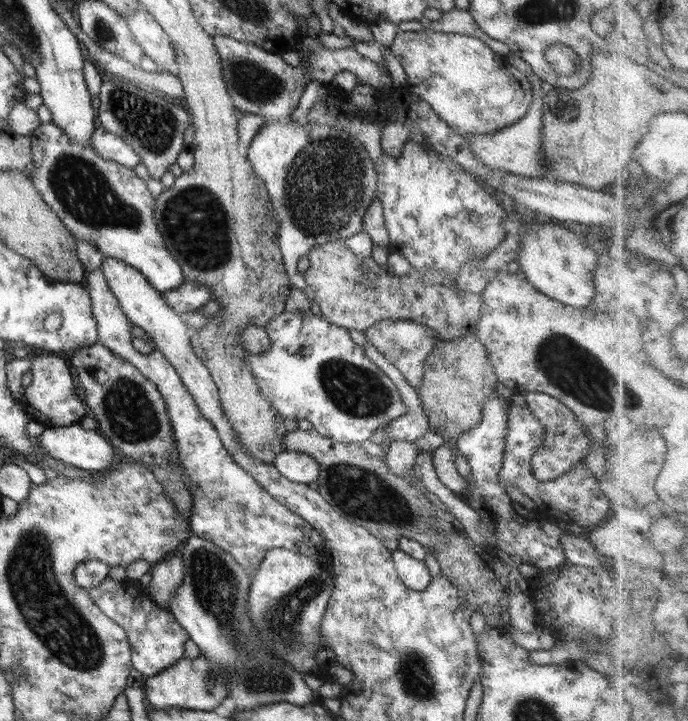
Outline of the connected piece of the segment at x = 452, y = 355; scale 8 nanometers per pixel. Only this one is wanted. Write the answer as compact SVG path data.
M475 333L452 340L438 339L425 360L422 383L416 389L428 415L429 430L448 441L476 427L482 420L484 401L491 396L497 382L488 351L479 344Z

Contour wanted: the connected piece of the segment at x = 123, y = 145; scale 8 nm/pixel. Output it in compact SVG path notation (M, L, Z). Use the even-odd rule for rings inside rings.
M98 128L91 137L91 146L98 153L98 156L104 157L104 160L116 162L125 168L134 169L141 164L141 158L124 140L118 136L112 135L104 128Z

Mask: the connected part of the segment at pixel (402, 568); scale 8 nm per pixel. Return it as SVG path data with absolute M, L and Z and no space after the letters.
M402 549L391 551L399 580L411 590L422 593L431 582L431 572L422 560L412 558Z

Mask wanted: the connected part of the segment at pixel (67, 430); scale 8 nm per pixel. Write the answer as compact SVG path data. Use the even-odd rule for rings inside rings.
M79 423L45 427L45 430L40 434L40 441L36 443L50 457L91 473L107 472L117 464L114 448L108 439L98 430L84 429Z

